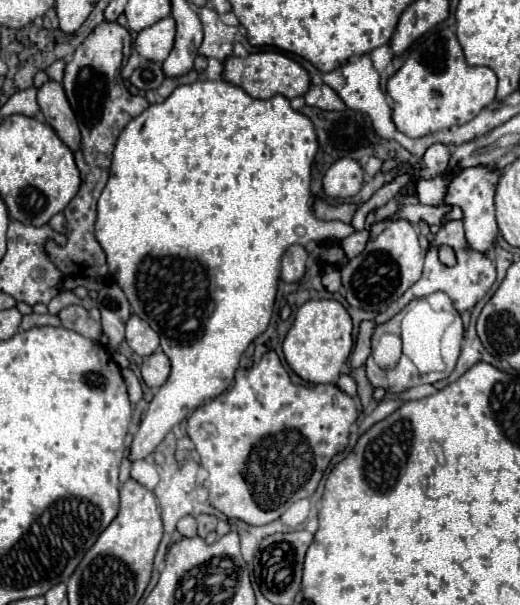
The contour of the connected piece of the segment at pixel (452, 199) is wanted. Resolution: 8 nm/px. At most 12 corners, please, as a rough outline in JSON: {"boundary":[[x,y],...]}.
{"boundary":[[484,164],[452,176],[444,204],[462,208],[476,252],[498,236],[494,192],[502,172]]}

